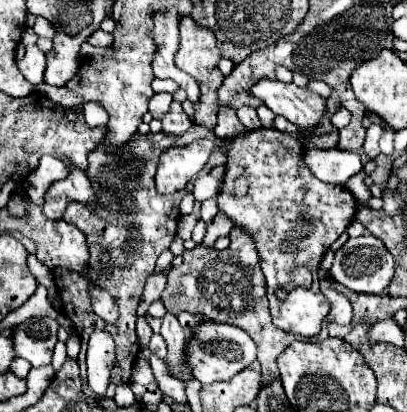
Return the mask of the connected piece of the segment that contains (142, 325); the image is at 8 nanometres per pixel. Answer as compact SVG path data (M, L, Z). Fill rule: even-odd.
M139 316L136 324L136 333L138 336L138 342L140 346L146 347L150 342L150 339L153 335L153 331L148 325L148 322L145 319L145 316Z

